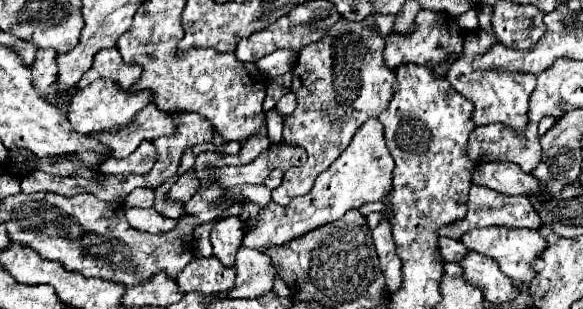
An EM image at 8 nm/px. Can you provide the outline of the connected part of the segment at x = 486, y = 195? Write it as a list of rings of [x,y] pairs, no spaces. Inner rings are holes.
[[[472,186],[470,194],[468,194],[468,212],[462,220],[450,222],[446,226],[442,226],[438,230],[440,236],[448,236],[448,238],[458,238],[464,232],[472,230],[472,228],[484,228],[484,226],[508,226],[508,228],[540,228],[540,216],[534,210],[532,202],[526,196],[506,196],[500,194],[496,190],[490,188],[482,188],[482,186]]]

